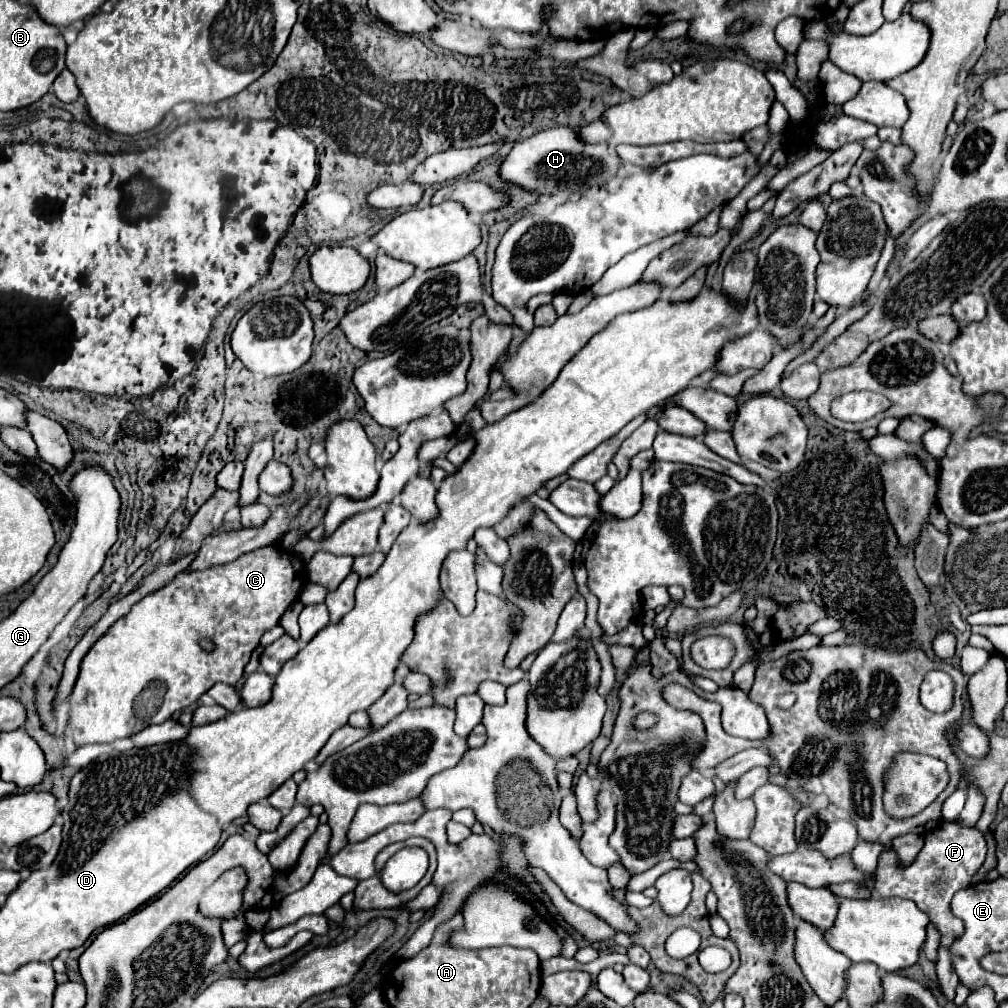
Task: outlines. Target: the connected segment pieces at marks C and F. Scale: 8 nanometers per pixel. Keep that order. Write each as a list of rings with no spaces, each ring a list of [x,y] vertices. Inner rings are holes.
[[[263,546],[261,550],[253,550],[249,554],[243,554],[241,558],[229,562],[229,564],[219,564],[219,566],[213,566],[213,568],[207,568],[207,570],[201,570],[201,572],[179,572],[171,582],[167,582],[161,590],[157,592],[151,592],[147,594],[143,600],[139,600],[137,604],[133,604],[133,608],[123,616],[119,618],[93,646],[91,650],[87,652],[87,656],[83,658],[81,662],[81,672],[79,672],[79,678],[75,682],[75,688],[73,688],[73,694],[71,694],[71,712],[69,712],[69,728],[73,730],[73,740],[77,746],[85,746],[85,744],[103,744],[103,742],[113,742],[117,738],[129,738],[133,736],[137,730],[143,730],[145,726],[149,724],[161,724],[165,722],[167,718],[171,718],[173,712],[177,710],[183,710],[185,706],[193,704],[199,700],[201,694],[205,694],[213,684],[217,682],[223,682],[223,684],[229,684],[229,686],[235,686],[241,676],[243,676],[243,668],[245,664],[249,662],[251,658],[251,652],[259,646],[259,640],[261,636],[275,628],[283,616],[283,612],[297,600],[299,596],[299,590],[303,590],[305,584],[305,564],[301,562],[301,558],[293,552],[287,552],[283,550],[281,546]],[[203,638],[209,638],[215,648],[213,650],[205,650],[201,648],[201,640]]]
[[[945,820],[941,826],[937,826],[937,830],[929,832],[925,836],[925,846],[921,848],[921,852],[917,854],[915,862],[909,868],[899,870],[897,856],[893,850],[879,856],[879,864],[877,864],[877,872],[875,872],[877,894],[883,898],[899,896],[899,898],[913,900],[923,912],[929,914],[931,922],[941,932],[939,958],[937,958],[937,980],[939,980],[939,988],[947,1002],[953,1002],[955,990],[959,984],[957,974],[953,972],[953,966],[951,966],[949,942],[953,942],[953,938],[957,938],[957,934],[961,934],[961,930],[963,930],[959,918],[953,918],[953,914],[949,910],[949,902],[957,890],[967,888],[971,884],[969,878],[983,864],[985,852],[987,852],[987,848],[985,848],[983,832],[979,832],[977,828],[965,828],[965,826],[959,826],[957,822]]]

